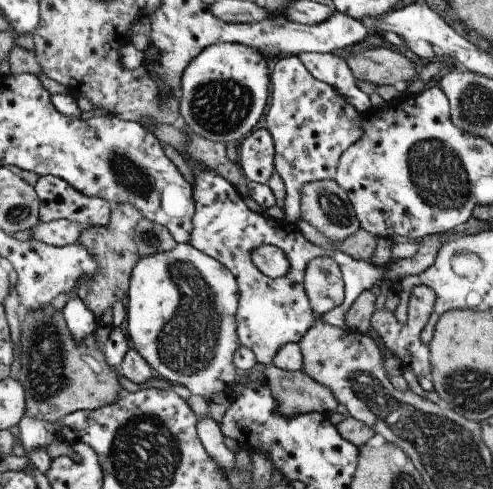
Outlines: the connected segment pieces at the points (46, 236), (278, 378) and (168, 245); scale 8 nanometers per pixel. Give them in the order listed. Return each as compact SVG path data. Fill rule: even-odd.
M66 219L39 222L31 228L31 238L50 246L63 247L76 243L84 228Z
M274 364L259 371L271 388L279 411L286 416L300 413L334 413L339 402L328 387L312 380L304 371L285 371Z
M146 218L136 225L133 239L142 257L172 250L177 245L168 228Z

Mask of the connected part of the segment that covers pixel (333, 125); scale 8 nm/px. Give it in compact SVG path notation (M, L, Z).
M296 54L279 56L278 62L274 64L270 73L270 82L272 98L270 98L270 108L266 112L264 124L275 144L275 170L281 176L286 190L283 207L285 220L301 225L300 205L303 184L335 178L337 164L342 153L363 135L362 124L365 118L333 86L312 76Z

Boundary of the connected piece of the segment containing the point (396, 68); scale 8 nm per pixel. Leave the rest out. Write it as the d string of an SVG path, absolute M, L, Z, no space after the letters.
M377 47L345 58L356 81L368 81L375 85L406 87L418 78L416 67L403 50Z

